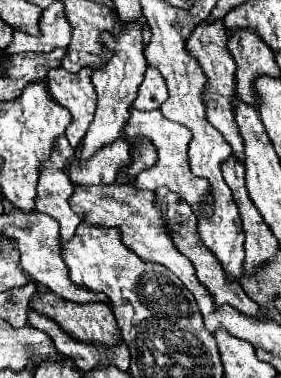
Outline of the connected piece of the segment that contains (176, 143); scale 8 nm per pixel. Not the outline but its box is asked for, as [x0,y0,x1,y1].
[124,108,210,216]

